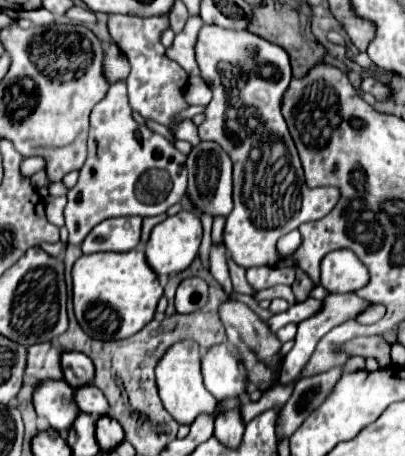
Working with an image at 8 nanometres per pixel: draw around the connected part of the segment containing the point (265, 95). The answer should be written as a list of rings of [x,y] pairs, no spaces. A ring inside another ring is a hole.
[[[207,24],[199,32],[195,50],[201,76],[213,90],[213,100],[205,110],[205,122],[199,126],[199,136],[201,140],[213,140],[221,144],[233,160],[235,206],[227,216],[223,242],[231,252],[231,258],[239,266],[249,268],[247,282],[253,286],[253,290],[259,292],[277,284],[293,284],[291,288],[295,300],[303,302],[311,296],[315,284],[299,266],[295,266],[293,282],[293,270],[287,264],[281,264],[275,244],[277,238],[289,230],[299,228],[301,222],[319,220],[329,214],[333,204],[339,200],[339,192],[333,186],[309,188],[305,184],[297,148],[281,114],[281,100],[291,82],[289,56],[277,44],[261,40],[251,32],[235,32],[231,36],[229,30]],[[233,94],[239,94],[243,104],[235,104]],[[231,118],[233,126],[229,126]],[[247,158],[249,170],[245,170]]]

